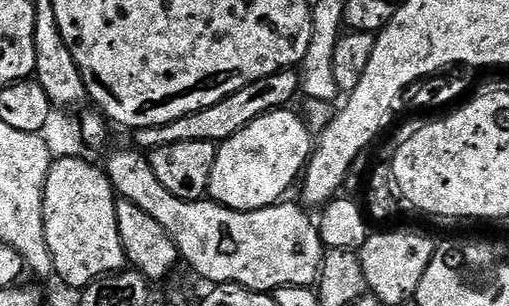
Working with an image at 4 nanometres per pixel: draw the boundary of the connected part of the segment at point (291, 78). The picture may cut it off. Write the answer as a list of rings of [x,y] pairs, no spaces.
[[[294,68],[281,70],[272,76],[264,76],[264,80],[252,80],[252,84],[240,88],[240,92],[232,92],[232,96],[224,96],[224,100],[220,100],[220,104],[212,104],[212,108],[180,116],[180,120],[172,120],[163,126],[149,126],[143,130],[133,131],[133,145],[143,152],[149,152],[156,148],[164,148],[164,144],[184,144],[184,140],[208,140],[221,144],[236,136],[236,132],[248,128],[252,120],[273,110],[289,107],[294,93],[297,95],[299,90],[299,71]]]

